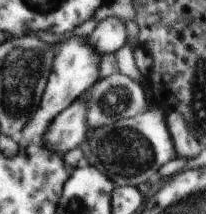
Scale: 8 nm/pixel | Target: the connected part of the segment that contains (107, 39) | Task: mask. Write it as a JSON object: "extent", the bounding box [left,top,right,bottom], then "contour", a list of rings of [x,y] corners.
{"extent":[87,16,127,54],"contour":[[[109,16],[98,23],[87,36],[87,44],[93,46],[99,54],[115,54],[126,43],[127,30],[123,19]]]}

